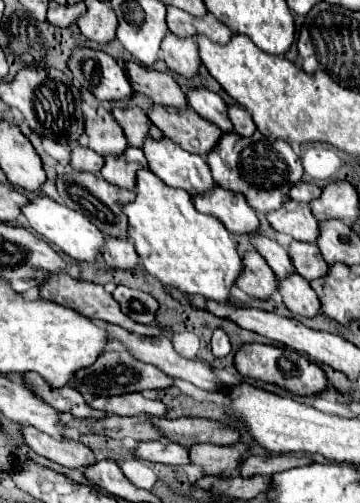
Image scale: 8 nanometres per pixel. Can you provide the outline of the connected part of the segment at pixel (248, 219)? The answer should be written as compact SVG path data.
M215 185L209 195L195 197L193 203L199 213L217 217L233 235L259 233L259 219L255 211L245 203L245 197L241 193L231 193Z

